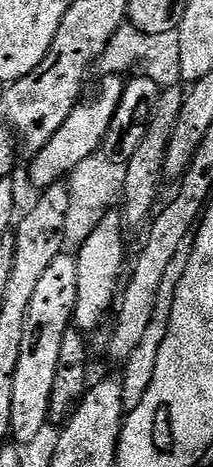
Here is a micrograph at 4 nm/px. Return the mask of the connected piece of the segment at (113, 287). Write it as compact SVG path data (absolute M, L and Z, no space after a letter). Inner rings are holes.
M109 211L95 227L95 231L87 236L87 241L76 250L79 291L75 295L72 324L82 331L99 328L101 320L105 316L108 318L114 308L115 298L119 293L119 282L122 280L123 270L127 265L125 241L121 238L121 229L123 230L122 214ZM117 280L119 280L118 285Z

